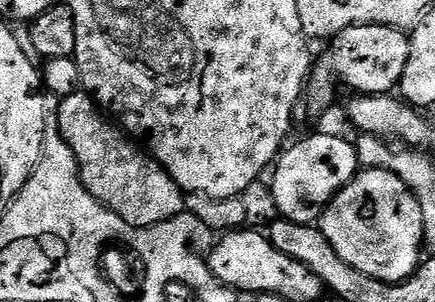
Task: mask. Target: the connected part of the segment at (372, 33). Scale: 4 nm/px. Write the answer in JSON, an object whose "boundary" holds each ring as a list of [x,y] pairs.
{"boundary":[[[349,26],[334,35],[330,46],[322,54],[322,59],[315,61],[312,66],[312,73],[309,83],[304,91],[305,105],[310,105],[314,114],[322,114],[334,102],[334,89],[338,82],[351,86],[351,91],[359,94],[384,94],[389,95],[390,90],[399,85],[404,76],[404,68],[408,64],[410,55],[410,39],[407,31],[397,30],[394,26]]]}

